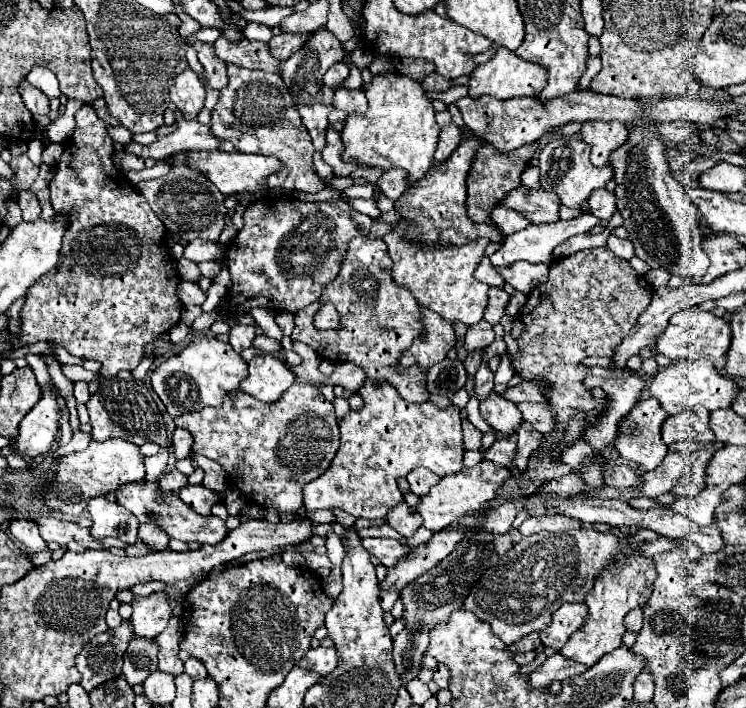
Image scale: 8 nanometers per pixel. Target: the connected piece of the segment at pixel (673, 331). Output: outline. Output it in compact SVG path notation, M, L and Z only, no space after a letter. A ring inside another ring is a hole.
M686 308L670 318L668 328L658 338L658 352L672 358L672 360L686 360L686 358L710 358L718 360L726 354L730 346L730 326L724 318L718 318L710 312L696 312L696 308Z

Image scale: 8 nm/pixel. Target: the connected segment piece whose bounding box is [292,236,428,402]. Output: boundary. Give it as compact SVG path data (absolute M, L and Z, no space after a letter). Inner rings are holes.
M358 236L350 240L346 258L342 260L342 270L338 278L324 286L322 298L316 304L310 304L296 312L296 326L292 332L292 340L304 342L312 346L320 358L330 362L354 362L370 378L382 378L398 388L402 398L408 402L428 400L428 392L424 386L426 374L422 370L406 370L396 374L392 366L396 364L402 350L408 350L412 340L422 332L420 310L414 294L398 282L394 282L390 274L390 256L386 242L382 238ZM322 302L330 302L336 306L342 322L342 330L316 330L312 326L312 318Z

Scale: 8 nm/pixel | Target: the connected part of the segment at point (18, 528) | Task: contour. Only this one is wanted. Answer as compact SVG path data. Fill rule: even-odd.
M18 518L10 524L10 534L14 540L24 544L30 552L40 552L46 544L38 532L38 524L28 518Z

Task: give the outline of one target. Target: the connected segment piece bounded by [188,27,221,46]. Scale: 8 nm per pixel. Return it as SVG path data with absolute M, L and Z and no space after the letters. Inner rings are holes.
M202 27L199 31L188 38L188 44L192 46L196 40L214 43L216 39L221 35L221 31L216 28Z

